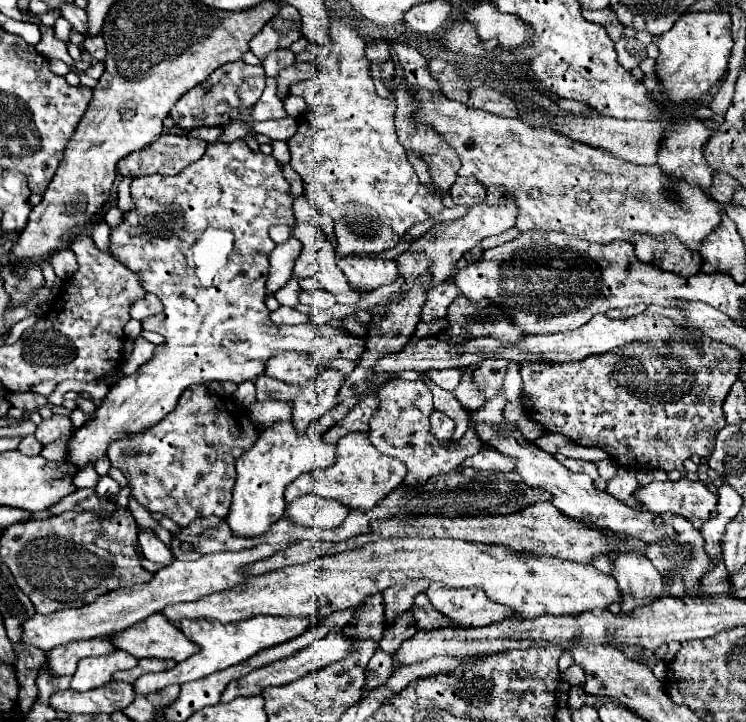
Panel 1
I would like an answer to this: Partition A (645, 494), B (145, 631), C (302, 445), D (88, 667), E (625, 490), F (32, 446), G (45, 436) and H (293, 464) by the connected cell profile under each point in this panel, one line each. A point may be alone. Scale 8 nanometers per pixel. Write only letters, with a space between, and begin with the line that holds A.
A
B
C H
D
E
F
G

